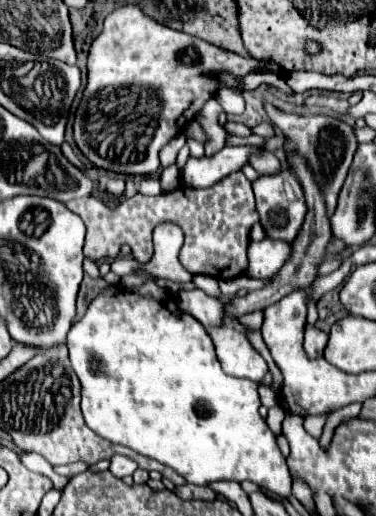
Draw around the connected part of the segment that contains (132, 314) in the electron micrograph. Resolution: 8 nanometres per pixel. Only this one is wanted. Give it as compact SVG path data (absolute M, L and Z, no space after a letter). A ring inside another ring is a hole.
M145 282L141 286L133 286L133 288L123 288L123 286L105 286L87 306L85 316L75 322L67 334L67 348L69 348L69 358L73 364L73 370L81 382L81 410L83 416L87 420L87 426L91 430L95 430L101 438L111 440L113 444L121 444L121 446L129 446L135 452L153 458L169 468L173 468L175 472L179 472L187 482L191 484L199 484L199 486L207 486L209 482L215 480L251 480L275 494L281 496L289 496L291 494L291 476L289 476L289 468L287 462L283 458L283 454L277 448L275 442L275 434L269 430L267 422L261 418L259 414L259 396L257 396L257 384L251 380L243 380L243 378L233 378L227 376L221 370L221 364L215 356L215 344L211 340L211 336L207 336L207 330L203 324L199 324L199 320L195 320L191 314L181 312L177 306L177 298L167 292L165 288L159 288L155 282Z

